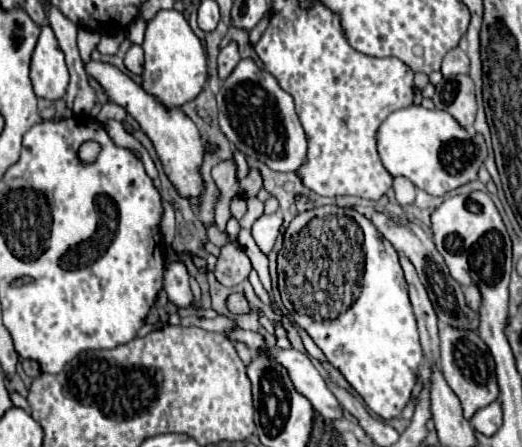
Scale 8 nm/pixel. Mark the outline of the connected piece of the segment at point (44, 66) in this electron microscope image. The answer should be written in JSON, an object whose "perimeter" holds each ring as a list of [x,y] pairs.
{"perimeter":[[[48,25],[42,27],[38,45],[32,55],[30,77],[34,85],[34,93],[48,101],[58,101],[64,97],[68,87],[68,67],[64,61],[64,53],[60,45],[56,45],[56,37]]]}

